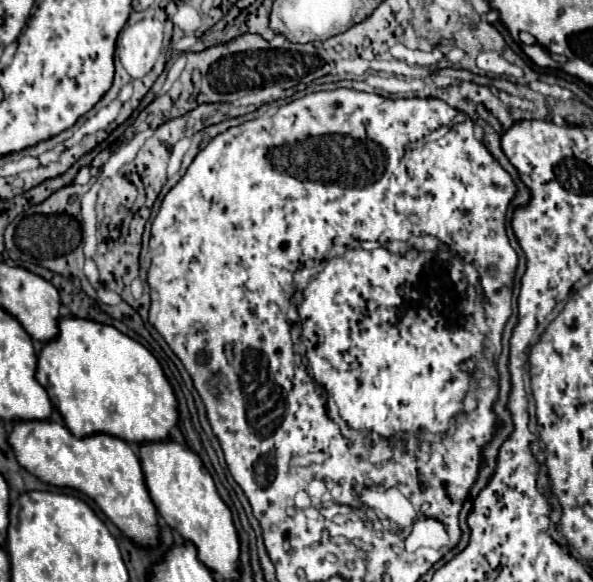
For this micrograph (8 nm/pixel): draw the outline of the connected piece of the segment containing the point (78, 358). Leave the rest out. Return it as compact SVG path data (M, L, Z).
M75 317L61 319L59 335L43 345L43 349L39 351L37 381L47 389L53 407L59 411L69 431L79 439L105 433L137 445L167 441L171 429L179 423L177 397L159 361L141 343L133 341L111 325L101 325L89 319Z

